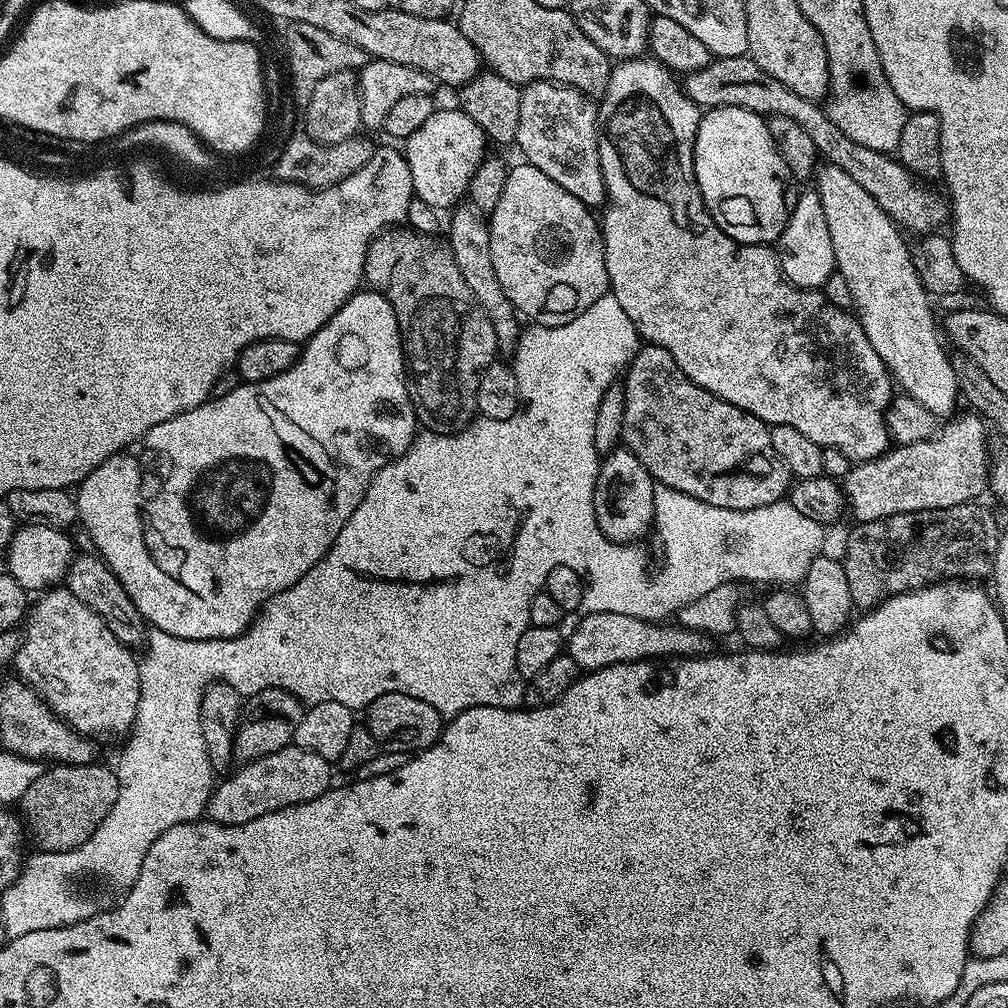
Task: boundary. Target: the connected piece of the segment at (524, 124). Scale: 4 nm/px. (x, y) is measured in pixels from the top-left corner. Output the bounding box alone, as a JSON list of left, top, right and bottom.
[515,80,605,210]

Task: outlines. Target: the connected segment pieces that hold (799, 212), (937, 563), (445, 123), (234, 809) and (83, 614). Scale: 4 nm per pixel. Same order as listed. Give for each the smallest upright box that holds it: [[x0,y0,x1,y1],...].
[[778,190,836,289],[842,502,1002,610],[402,107,486,209],[207,746,333,824],[14,586,140,737]]

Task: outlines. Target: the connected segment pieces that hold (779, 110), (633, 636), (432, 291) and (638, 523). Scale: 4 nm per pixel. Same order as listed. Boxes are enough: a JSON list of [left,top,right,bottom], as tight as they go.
[[682,56,950,234],[566,612,709,672],[364,226,498,432],[594,446,657,544]]

